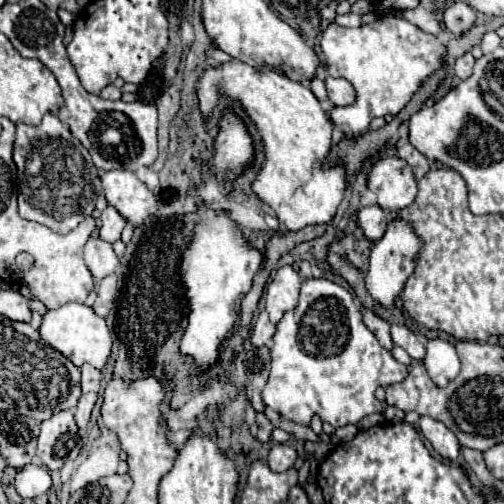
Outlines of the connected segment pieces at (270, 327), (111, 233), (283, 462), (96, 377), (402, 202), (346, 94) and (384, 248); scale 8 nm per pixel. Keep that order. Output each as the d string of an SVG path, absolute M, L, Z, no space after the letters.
M262 310L262 312L258 314L256 324L252 326L252 332L250 332L250 342L252 342L252 346L264 346L264 344L270 344L274 332L276 332L276 326L268 320L266 310Z
M108 206L102 216L100 216L100 238L106 242L116 242L120 240L122 228L126 224L126 220L122 218L122 214L118 214L118 210L114 210L114 206Z
M274 444L268 454L268 466L274 472L286 472L296 462L296 450L290 444Z
M90 364L80 366L80 372L82 372L82 392L98 392L102 374Z
M380 158L368 176L368 188L378 196L378 206L386 212L398 212L418 194L418 180L400 158Z
M328 76L324 82L326 82L328 100L330 100L334 106L348 106L348 104L354 102L356 92L354 92L354 86L352 86L348 80Z
M394 220L388 224L386 234L382 236L382 240L378 240L372 248L370 254L370 266L368 266L368 274L366 274L366 288L370 292L370 296L384 308L394 306L394 300L398 298L398 294L402 292L406 278L412 274L416 262L414 256L420 250L420 240L416 238L412 226L404 220Z

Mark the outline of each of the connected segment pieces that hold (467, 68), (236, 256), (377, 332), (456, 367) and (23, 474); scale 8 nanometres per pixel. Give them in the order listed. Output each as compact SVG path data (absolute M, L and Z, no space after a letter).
M468 52L468 54L464 54L462 58L458 58L456 60L456 64L454 64L454 74L458 76L458 78L468 78L470 74L472 74L472 68L474 68L474 56Z
M200 208L202 220L194 224L194 236L182 254L182 280L186 286L186 296L190 300L188 328L180 342L180 352L194 358L198 370L206 370L218 360L220 342L230 336L230 330L238 318L238 308L242 298L252 286L254 274L260 270L262 254L246 244L246 238L236 230L236 222L222 216L214 218L216 212Z
M362 310L362 322L366 324L366 328L370 332L374 332L374 336L378 338L378 342L390 350L394 344L392 344L392 338L390 338L390 324L382 318L378 318L372 310Z
M442 338L428 340L424 366L426 366L428 374L430 374L430 378L438 386L446 386L460 372L460 358L456 354L454 344L450 344L450 342L442 340Z
M28 464L22 470L16 470L14 484L22 498L36 498L52 486L52 480L46 468L38 464Z

